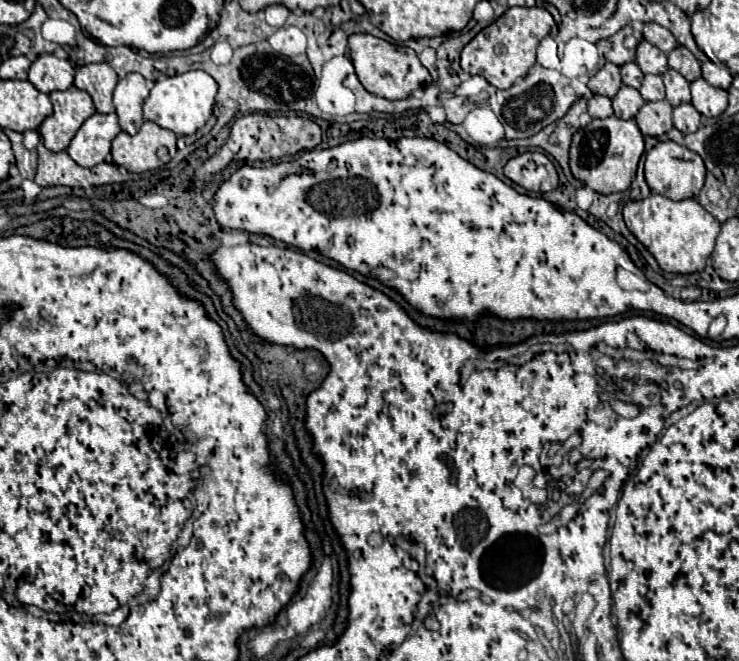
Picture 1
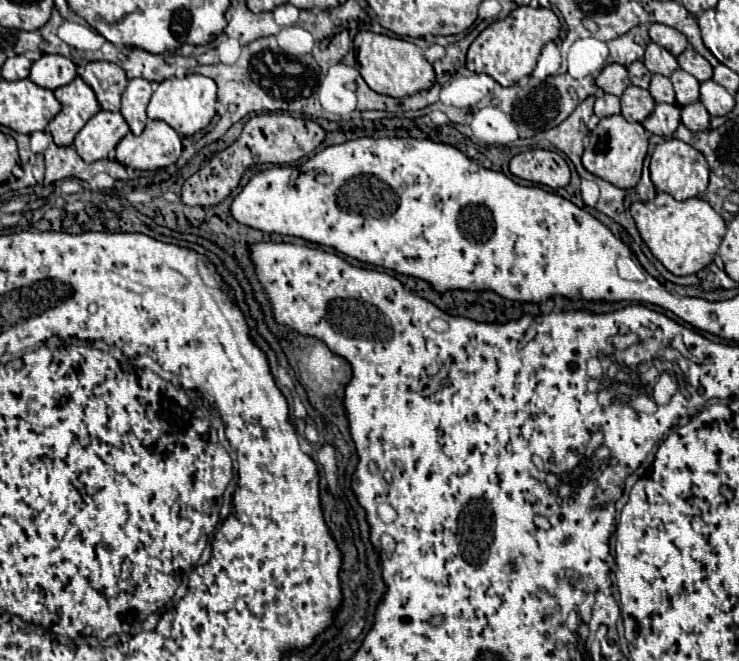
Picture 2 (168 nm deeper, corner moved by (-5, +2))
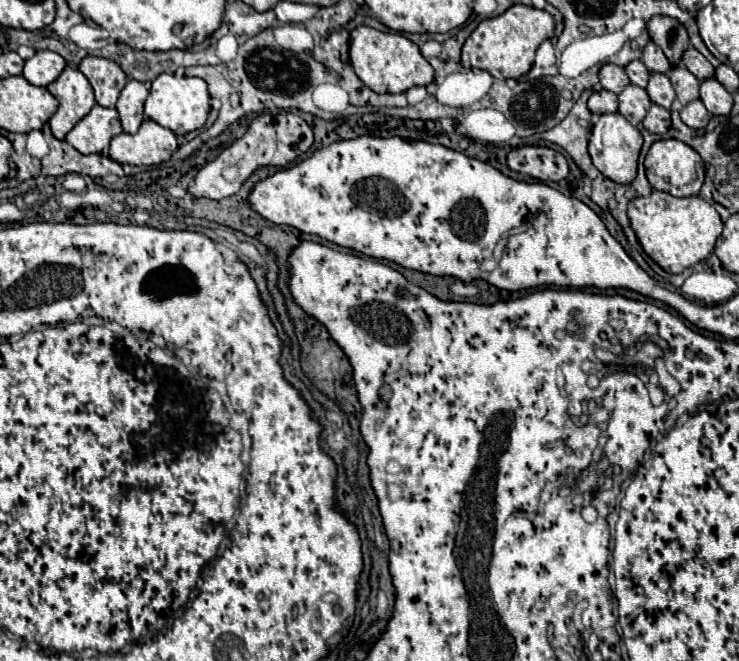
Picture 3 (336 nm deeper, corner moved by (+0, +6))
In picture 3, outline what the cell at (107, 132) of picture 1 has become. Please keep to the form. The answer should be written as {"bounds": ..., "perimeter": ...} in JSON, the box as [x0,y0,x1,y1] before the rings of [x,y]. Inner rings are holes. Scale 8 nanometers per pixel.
{"bounds":[66,106,122,154],"perimeter":[[[94,106],[68,134],[66,142],[80,154],[100,154],[110,140],[122,132],[116,108]]]}

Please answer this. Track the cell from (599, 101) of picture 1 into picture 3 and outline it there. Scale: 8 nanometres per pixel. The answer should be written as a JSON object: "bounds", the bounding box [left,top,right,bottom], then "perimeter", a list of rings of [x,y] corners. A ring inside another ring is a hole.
{"bounds":[588,90,618,114],"perimeter":[[[600,90],[594,92],[588,100],[588,108],[594,114],[608,114],[608,112],[618,112],[618,96],[608,92],[608,90]]]}

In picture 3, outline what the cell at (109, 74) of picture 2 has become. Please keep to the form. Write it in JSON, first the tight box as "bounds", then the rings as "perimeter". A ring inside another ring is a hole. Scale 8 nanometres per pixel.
{"bounds":[80,56,128,108],"perimeter":[[[86,56],[80,62],[80,72],[92,84],[94,94],[96,94],[96,102],[106,108],[112,108],[116,104],[118,94],[122,92],[122,88],[128,82],[122,68],[114,60],[108,60],[108,58]]]}

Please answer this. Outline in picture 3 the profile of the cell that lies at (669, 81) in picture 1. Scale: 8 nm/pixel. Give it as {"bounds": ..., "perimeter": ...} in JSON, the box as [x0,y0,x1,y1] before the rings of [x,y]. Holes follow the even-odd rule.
{"bounds":[670,64,700,104],"perimeter":[[[678,64],[670,70],[670,82],[678,94],[678,100],[682,104],[688,104],[692,100],[698,98],[698,88],[700,88],[700,80],[684,66]]]}

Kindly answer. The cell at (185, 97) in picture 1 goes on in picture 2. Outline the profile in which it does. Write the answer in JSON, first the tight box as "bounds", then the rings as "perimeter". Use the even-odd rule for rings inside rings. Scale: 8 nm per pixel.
{"bounds":[147,74,217,136],"perimeter":[[[187,74],[183,78],[169,78],[163,80],[157,90],[153,92],[147,116],[151,120],[163,120],[171,128],[175,128],[183,136],[193,136],[195,132],[201,132],[211,118],[215,116],[215,102],[217,102],[217,84],[201,74]]]}

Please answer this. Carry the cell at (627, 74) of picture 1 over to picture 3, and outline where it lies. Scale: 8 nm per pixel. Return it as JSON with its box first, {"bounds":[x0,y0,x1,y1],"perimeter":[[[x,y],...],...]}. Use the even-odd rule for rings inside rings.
{"bounds":[626,60,650,88],"perimeter":[[[632,60],[632,62],[626,66],[626,72],[628,72],[632,84],[636,84],[636,86],[640,86],[640,88],[646,88],[648,78],[650,78],[650,72],[648,72],[648,68],[646,68],[640,60]]]}

